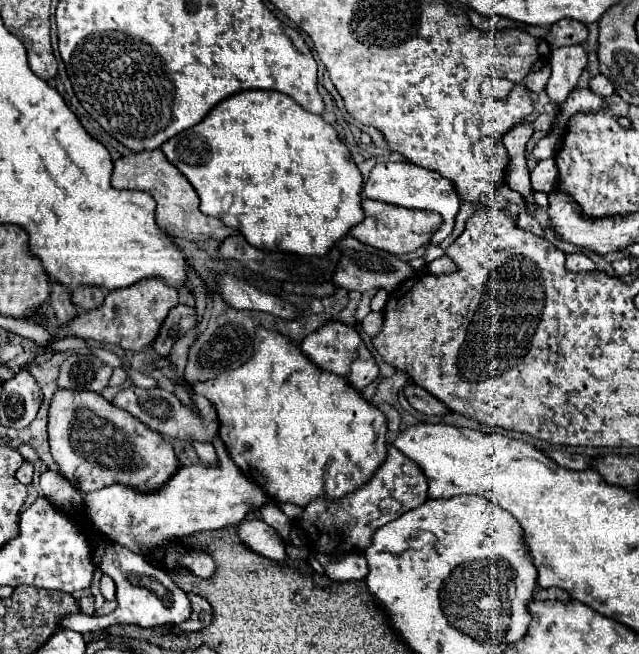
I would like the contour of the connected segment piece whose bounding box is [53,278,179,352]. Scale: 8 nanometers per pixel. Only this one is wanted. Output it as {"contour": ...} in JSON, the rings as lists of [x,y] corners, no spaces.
{"contour":[[[157,278],[141,280],[129,288],[109,292],[103,306],[99,306],[87,314],[81,314],[67,326],[59,328],[59,332],[53,336],[53,340],[58,340],[59,336],[71,334],[71,336],[79,336],[85,340],[89,338],[89,340],[97,340],[97,342],[105,342],[105,344],[115,344],[115,346],[121,346],[123,350],[141,352],[147,346],[151,346],[151,342],[157,338],[161,322],[167,318],[169,310],[179,304],[177,298],[179,298],[177,290],[163,284],[161,280],[157,280]]]}

